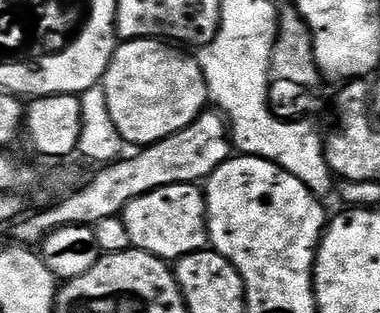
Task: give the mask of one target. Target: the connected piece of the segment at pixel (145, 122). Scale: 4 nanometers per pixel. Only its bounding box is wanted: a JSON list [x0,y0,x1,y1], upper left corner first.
[102,41,209,147]

